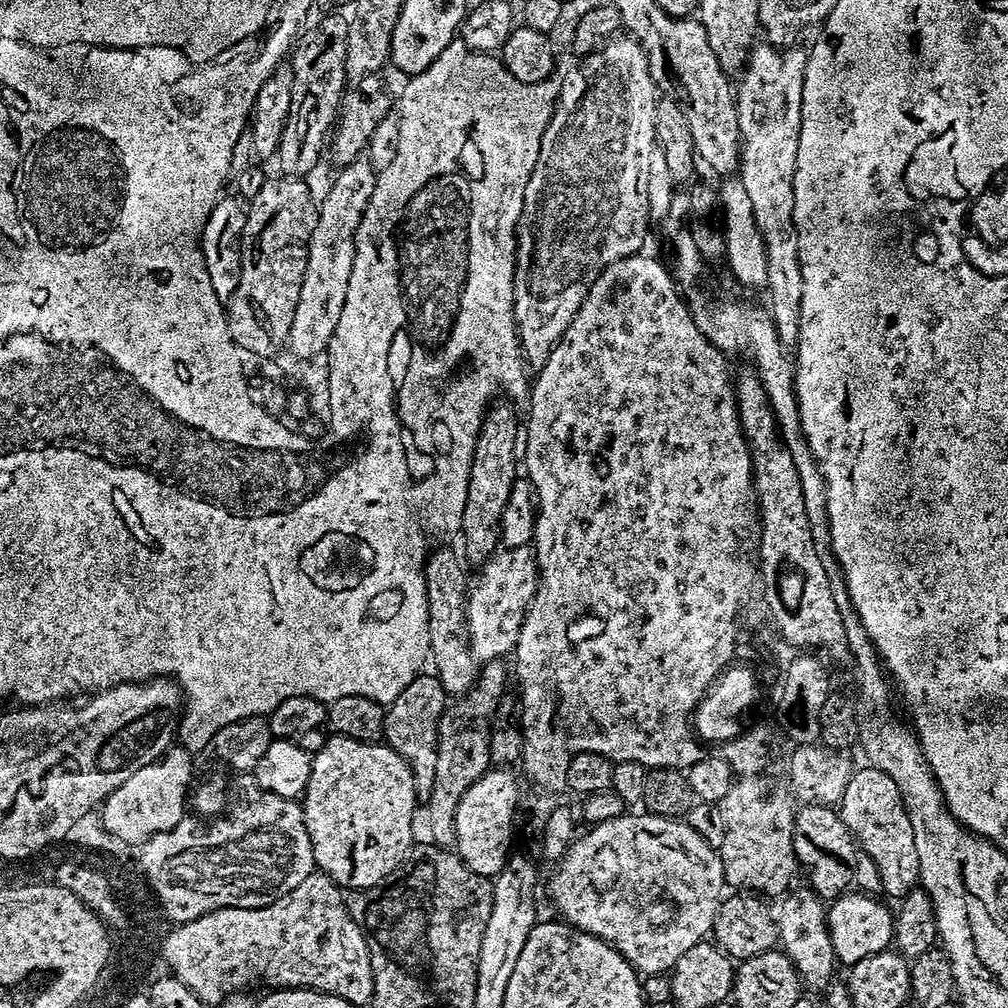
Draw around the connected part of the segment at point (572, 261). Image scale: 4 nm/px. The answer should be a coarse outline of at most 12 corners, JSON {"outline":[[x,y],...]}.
{"outline":[[617,34],[565,75],[516,223],[539,370],[641,251],[657,85]]}

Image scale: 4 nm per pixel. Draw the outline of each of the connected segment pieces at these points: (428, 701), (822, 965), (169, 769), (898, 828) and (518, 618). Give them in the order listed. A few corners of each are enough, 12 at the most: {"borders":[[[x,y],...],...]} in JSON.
{"borders":[[[418,674],[384,713],[383,743],[434,782],[442,682]],[[792,891],[774,916],[779,945],[808,989],[823,992],[836,959],[825,901]],[[174,744],[101,805],[106,831],[138,846],[184,816],[192,754]],[[857,767],[838,813],[883,895],[920,879],[914,826],[890,774]],[[529,545],[497,547],[466,584],[477,662],[515,649],[538,573]]]}

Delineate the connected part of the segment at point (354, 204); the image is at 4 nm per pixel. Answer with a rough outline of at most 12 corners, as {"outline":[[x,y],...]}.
{"outline":[[364,156],[317,205],[286,341],[307,360],[336,333],[358,223],[378,175]]}

